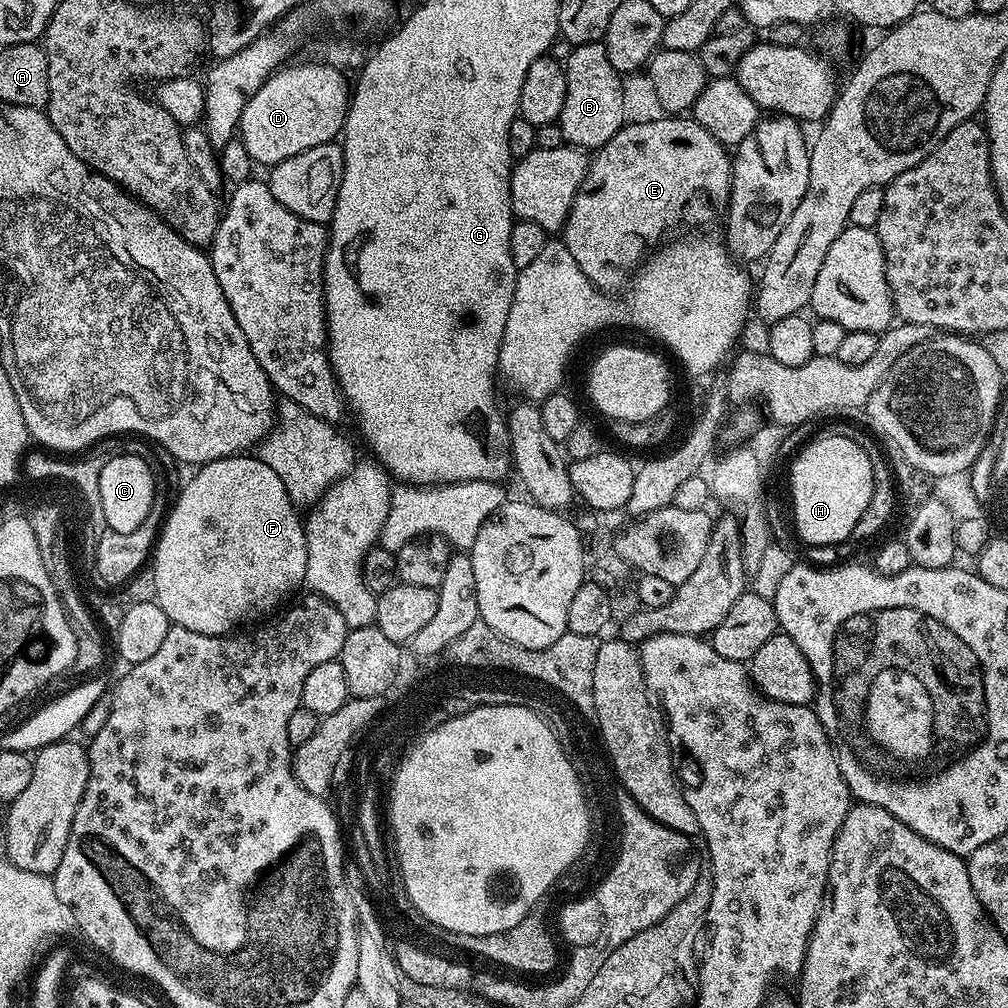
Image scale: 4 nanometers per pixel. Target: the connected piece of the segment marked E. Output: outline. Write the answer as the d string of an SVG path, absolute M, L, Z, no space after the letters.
M668 114L658 121L625 123L601 148L595 149L582 186L568 211L562 229L562 242L570 250L578 270L590 278L601 292L620 294L629 287L634 273L649 255L648 244L659 245L671 228L684 224L708 224L728 206L732 189L732 156L696 120Z

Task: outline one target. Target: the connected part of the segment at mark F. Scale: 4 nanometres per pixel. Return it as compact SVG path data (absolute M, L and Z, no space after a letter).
M255 455L227 456L209 464L201 464L193 472L196 473L193 474L192 481L181 490L176 505L171 505L154 545L154 563L151 565L151 570L154 572L155 581L157 582L155 603L160 605L160 609L168 615L172 624L182 626L186 630L194 630L198 634L227 636L233 630L244 626L239 626L239 624L244 624L247 620L257 619L256 621L259 621L264 618L259 618L259 616L264 616L271 608L278 607L299 584L301 586L305 583L307 538L304 533L302 516L296 513L299 512L297 505L293 504L292 499L286 494L286 486L282 486L282 478L278 478L278 474L274 474L274 470L270 470L270 466L266 466L266 462L257 460Z

